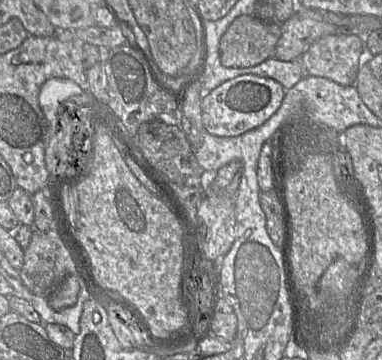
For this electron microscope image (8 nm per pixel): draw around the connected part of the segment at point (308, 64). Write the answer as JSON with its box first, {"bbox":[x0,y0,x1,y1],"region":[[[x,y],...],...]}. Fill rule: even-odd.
{"bbox":[299,33,365,86],"region":[[[341,33],[328,35],[316,40],[299,58],[304,76],[330,79],[341,86],[355,86],[360,68],[360,57],[365,47],[364,35]]]}

